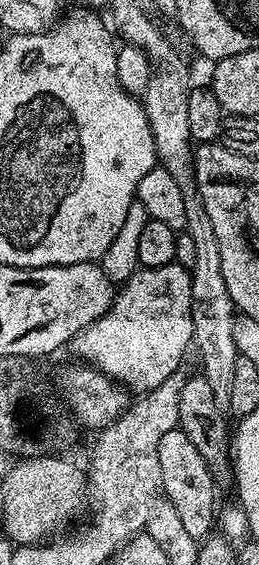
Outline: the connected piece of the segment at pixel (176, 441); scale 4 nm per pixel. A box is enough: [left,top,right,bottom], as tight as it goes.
[159,427,218,539]

